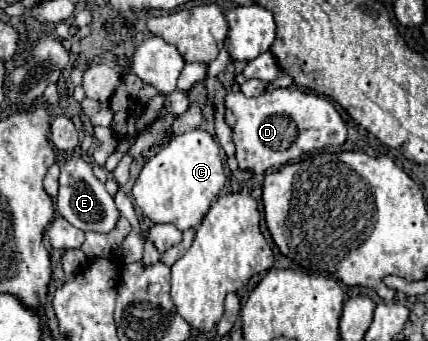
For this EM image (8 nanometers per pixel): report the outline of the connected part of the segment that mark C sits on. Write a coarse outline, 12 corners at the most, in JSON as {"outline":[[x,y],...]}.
{"outline":[[202,128],[170,138],[140,170],[144,218],[198,228],[226,184]]}

